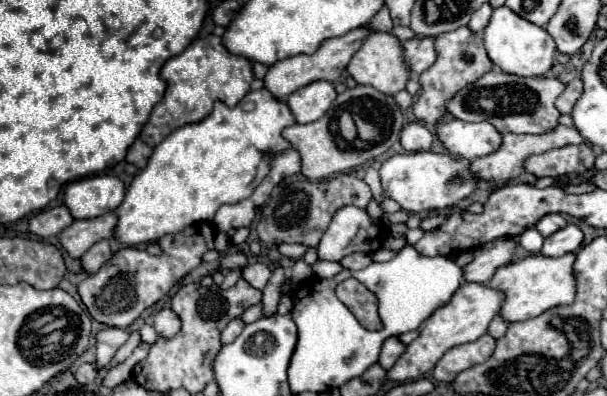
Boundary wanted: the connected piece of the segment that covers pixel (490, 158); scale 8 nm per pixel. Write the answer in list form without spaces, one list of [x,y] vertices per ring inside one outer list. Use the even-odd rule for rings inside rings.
[[[559,125],[557,131],[551,131],[551,133],[545,133],[545,135],[515,135],[515,133],[509,133],[509,135],[503,137],[503,145],[499,147],[499,151],[495,151],[493,155],[485,155],[485,157],[475,159],[471,163],[471,171],[477,173],[485,181],[513,179],[513,177],[519,177],[519,175],[525,173],[525,161],[529,157],[545,153],[545,151],[551,151],[555,147],[579,145],[579,143],[585,143],[585,139],[581,137],[581,133],[575,127],[565,127],[565,125]]]

